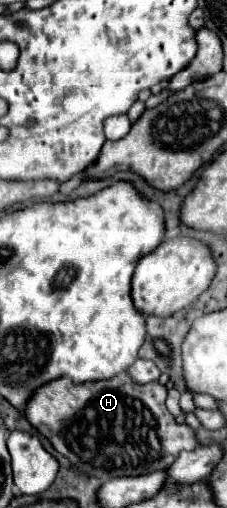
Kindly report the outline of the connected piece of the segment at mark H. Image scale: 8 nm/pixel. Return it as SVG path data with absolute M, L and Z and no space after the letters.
M122 372L110 380L96 380L74 384L70 378L58 378L42 384L34 390L34 396L26 402L26 420L44 434L52 446L66 456L72 466L80 472L96 476L100 480L110 480L116 476L140 476L154 470L168 468L182 450L194 450L198 446L194 430L186 424L176 424L174 416L164 406L166 386L160 382L134 384L128 372Z

